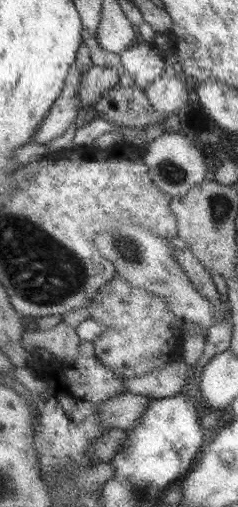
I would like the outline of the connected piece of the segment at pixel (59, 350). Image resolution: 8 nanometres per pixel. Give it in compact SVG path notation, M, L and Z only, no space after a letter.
M64 322L50 329L37 328L35 331L24 332L22 335L24 348L31 352L35 348L43 348L57 359L71 361L79 355L81 343L76 328L67 326Z

